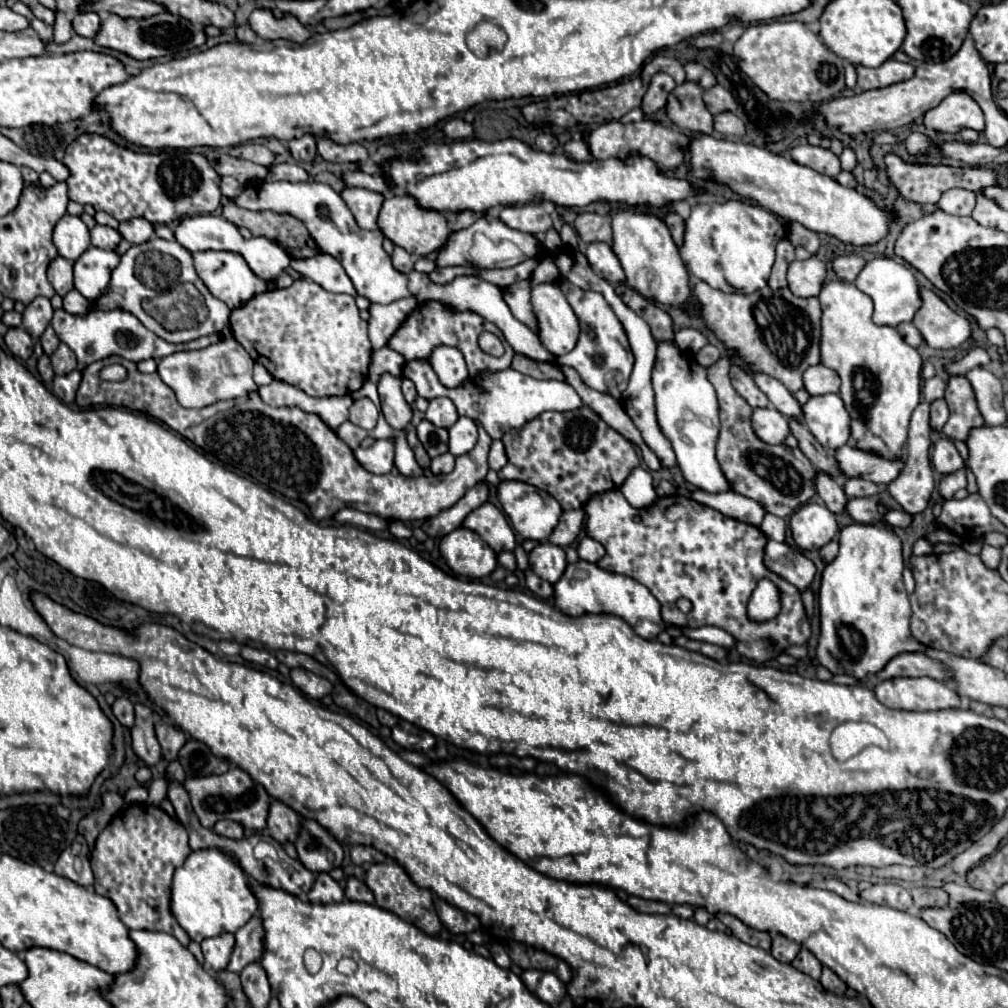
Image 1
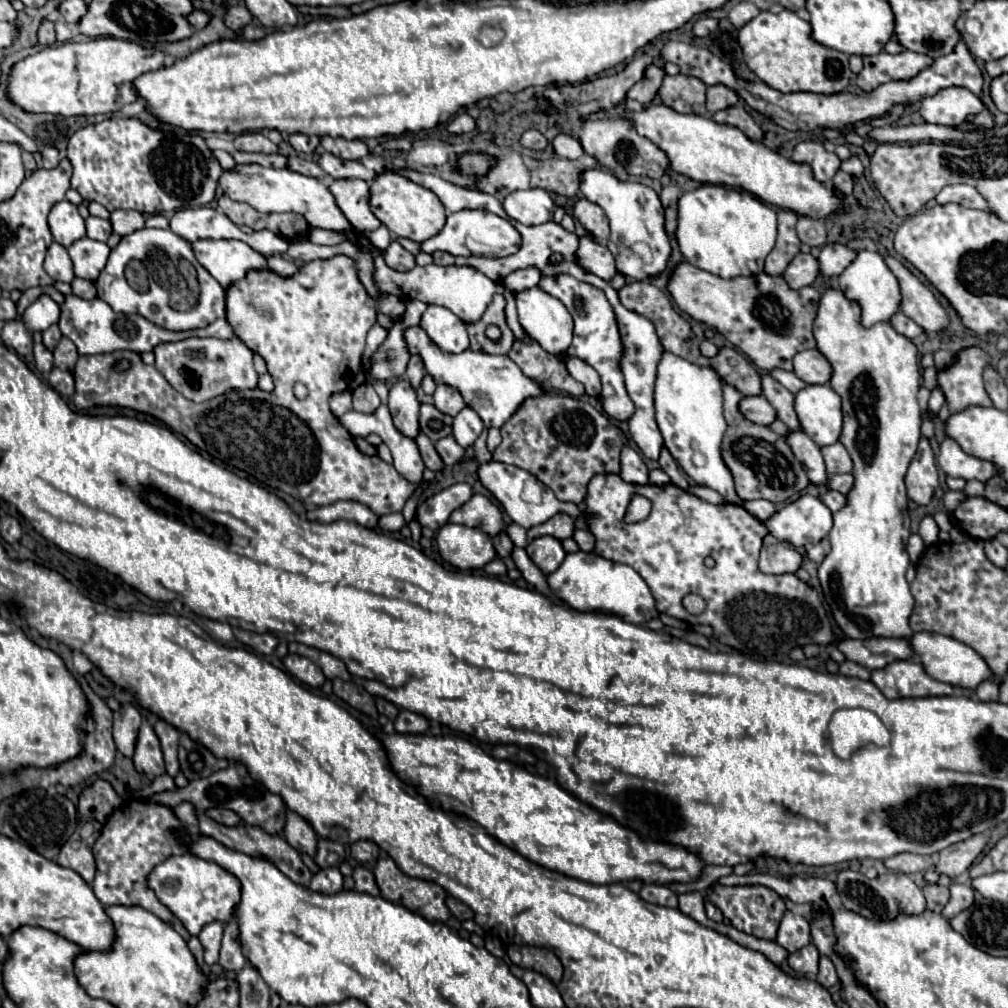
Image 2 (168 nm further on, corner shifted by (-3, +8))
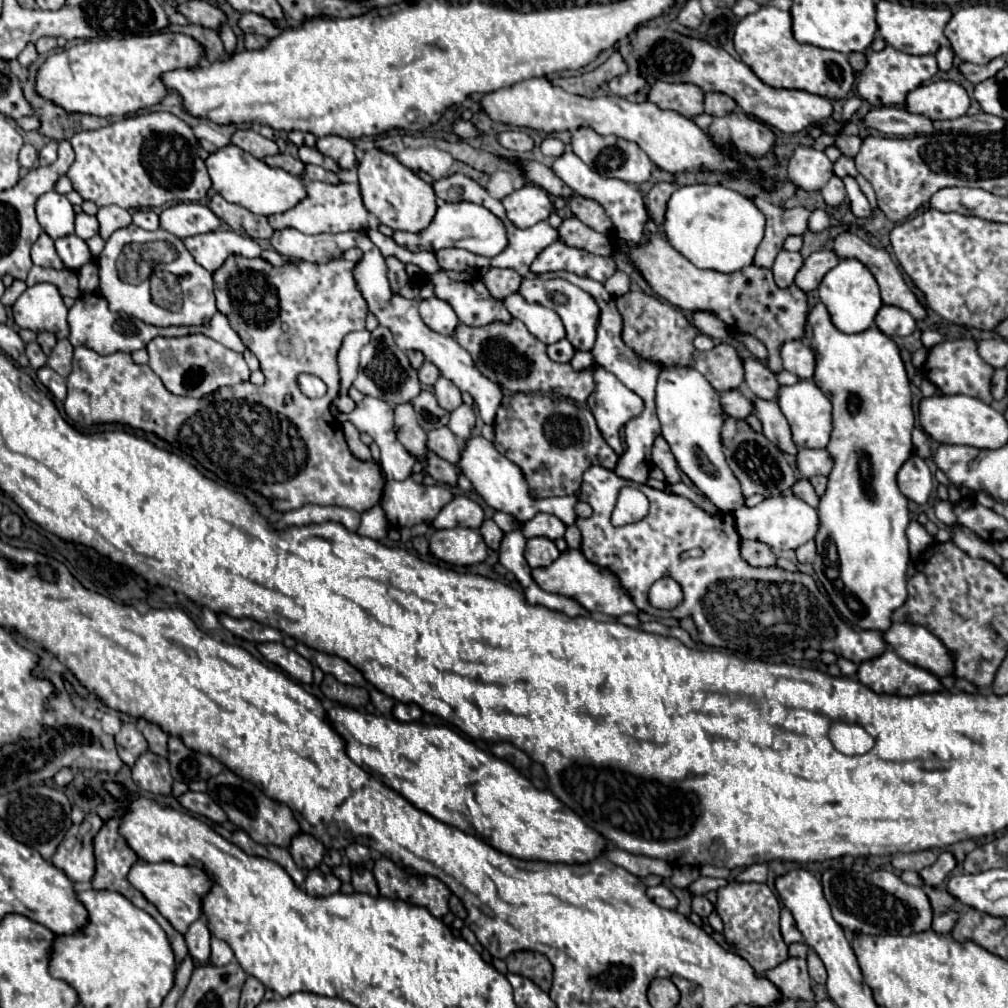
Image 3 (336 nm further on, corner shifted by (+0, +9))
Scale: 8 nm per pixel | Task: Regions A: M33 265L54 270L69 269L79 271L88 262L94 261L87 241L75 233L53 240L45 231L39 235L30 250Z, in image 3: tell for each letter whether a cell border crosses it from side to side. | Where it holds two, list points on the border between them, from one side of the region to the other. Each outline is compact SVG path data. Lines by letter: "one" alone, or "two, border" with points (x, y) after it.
A: two, border (54, 241), (56, 253), (66, 268)

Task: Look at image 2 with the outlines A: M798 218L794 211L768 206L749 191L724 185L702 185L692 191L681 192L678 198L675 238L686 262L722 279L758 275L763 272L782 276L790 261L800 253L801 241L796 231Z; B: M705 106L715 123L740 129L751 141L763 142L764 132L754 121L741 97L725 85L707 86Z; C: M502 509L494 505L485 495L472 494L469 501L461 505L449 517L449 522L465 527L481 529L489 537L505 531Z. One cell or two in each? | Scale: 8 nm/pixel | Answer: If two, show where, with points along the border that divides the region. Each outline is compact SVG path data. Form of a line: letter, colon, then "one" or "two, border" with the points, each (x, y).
A: two, border (777, 209), (776, 238), (773, 246), (765, 256), (764, 271)
B: two, border (740, 104), (727, 106), (716, 111), (711, 116)
C: one

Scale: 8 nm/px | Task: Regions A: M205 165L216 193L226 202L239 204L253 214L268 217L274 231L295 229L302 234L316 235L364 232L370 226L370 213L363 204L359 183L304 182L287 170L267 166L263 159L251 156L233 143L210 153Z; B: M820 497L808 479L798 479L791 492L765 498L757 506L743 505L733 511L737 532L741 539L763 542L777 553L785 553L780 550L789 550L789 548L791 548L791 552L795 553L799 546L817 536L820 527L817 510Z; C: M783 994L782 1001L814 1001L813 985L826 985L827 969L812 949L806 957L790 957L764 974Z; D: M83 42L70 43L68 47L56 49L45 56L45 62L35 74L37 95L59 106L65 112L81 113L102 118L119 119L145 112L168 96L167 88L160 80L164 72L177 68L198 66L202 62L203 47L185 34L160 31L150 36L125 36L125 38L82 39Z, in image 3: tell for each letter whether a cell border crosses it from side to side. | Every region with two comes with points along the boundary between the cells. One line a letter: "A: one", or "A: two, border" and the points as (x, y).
A: two, border (304, 182), (306, 194), (303, 199), (291, 209), (280, 213), (272, 213), (268, 217)
B: two, border (791, 493), (794, 493), (816, 509)
C: two, border (806, 957), (808, 975), (813, 984)
D: one

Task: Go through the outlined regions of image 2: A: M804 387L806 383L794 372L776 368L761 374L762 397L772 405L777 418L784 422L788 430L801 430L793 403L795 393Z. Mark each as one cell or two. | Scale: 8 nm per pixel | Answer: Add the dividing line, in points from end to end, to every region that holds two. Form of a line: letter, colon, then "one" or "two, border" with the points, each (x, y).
A: two, border (767, 373), (781, 384), (794, 394)

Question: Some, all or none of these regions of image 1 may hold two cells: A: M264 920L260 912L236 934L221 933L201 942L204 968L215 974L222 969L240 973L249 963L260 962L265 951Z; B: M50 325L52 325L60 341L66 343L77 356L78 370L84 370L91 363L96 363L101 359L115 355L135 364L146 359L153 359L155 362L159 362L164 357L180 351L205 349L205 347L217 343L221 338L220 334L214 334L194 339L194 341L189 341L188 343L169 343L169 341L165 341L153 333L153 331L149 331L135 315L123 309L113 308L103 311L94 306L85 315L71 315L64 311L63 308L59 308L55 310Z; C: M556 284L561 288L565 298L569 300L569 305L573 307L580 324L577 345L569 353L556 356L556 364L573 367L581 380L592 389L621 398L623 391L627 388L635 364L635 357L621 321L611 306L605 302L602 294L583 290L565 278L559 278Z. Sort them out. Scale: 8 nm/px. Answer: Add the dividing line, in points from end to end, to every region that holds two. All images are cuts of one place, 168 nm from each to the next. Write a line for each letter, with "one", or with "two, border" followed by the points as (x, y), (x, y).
A: two, border (236, 934), (234, 947), (226, 968)
B: one
C: one

